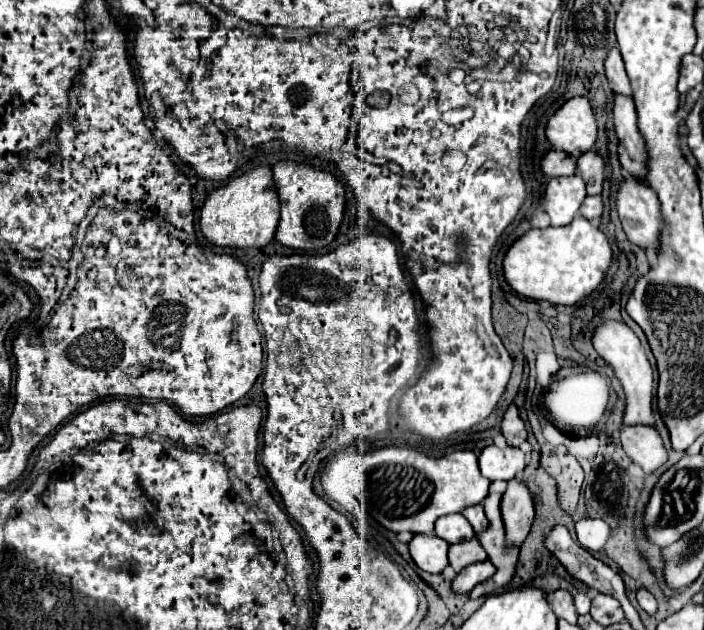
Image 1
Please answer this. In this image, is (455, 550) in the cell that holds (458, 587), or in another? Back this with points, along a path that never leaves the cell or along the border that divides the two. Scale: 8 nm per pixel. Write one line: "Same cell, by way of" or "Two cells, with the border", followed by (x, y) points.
Two cells, with the border (459, 573), (465, 567), (471, 565), (471, 563), (483, 562), (486, 561), (488, 558)

